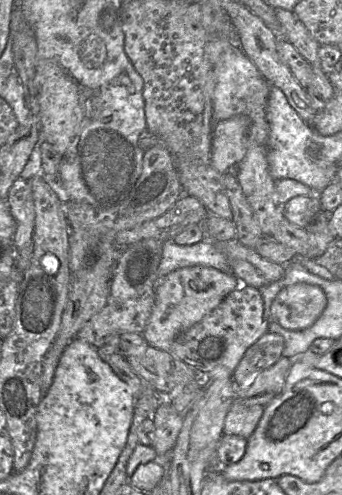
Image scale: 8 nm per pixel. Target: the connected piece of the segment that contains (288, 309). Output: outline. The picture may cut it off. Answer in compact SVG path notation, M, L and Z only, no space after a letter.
M296 283L278 293L271 305L271 318L284 329L305 330L318 320L326 304L326 295L320 287Z

